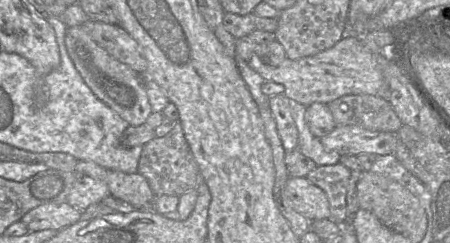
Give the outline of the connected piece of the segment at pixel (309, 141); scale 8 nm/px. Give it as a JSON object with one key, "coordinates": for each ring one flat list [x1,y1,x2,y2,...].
{"coordinates":[[291,100,292,116,298,130,298,150,315,162,317,166,339,163,340,154,327,151,320,138,314,136,305,119,306,106]]}

